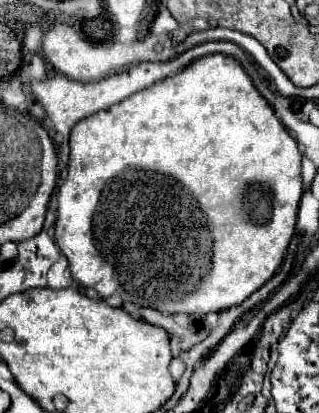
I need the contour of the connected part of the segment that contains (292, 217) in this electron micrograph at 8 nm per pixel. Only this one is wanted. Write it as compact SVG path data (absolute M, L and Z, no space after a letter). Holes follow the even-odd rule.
M210 54L206 58L198 58L194 64L190 64L176 76L154 82L152 86L132 94L130 98L124 98L122 102L80 120L72 128L68 178L58 190L58 222L56 222L56 234L54 234L56 244L62 250L62 254L68 258L72 278L84 288L94 288L104 298L120 296L126 302L134 302L134 304L144 302L144 306L156 308L158 312L168 312L168 314L180 314L180 312L208 314L208 312L228 310L230 306L244 302L256 288L268 282L282 264L284 252L294 234L298 202L302 197L300 158L302 154L296 146L296 140L280 124L272 106L254 88L250 76L244 72L240 62L236 62L232 56L222 56L222 54L214 54L214 56ZM158 174L172 174L172 178L176 178L180 186L158 186ZM148 266L164 266L164 272L168 272L164 278L188 280L194 286L200 286L200 290L196 290L196 294L188 294L188 298L156 298L156 294L152 294L152 282L148 282Z

